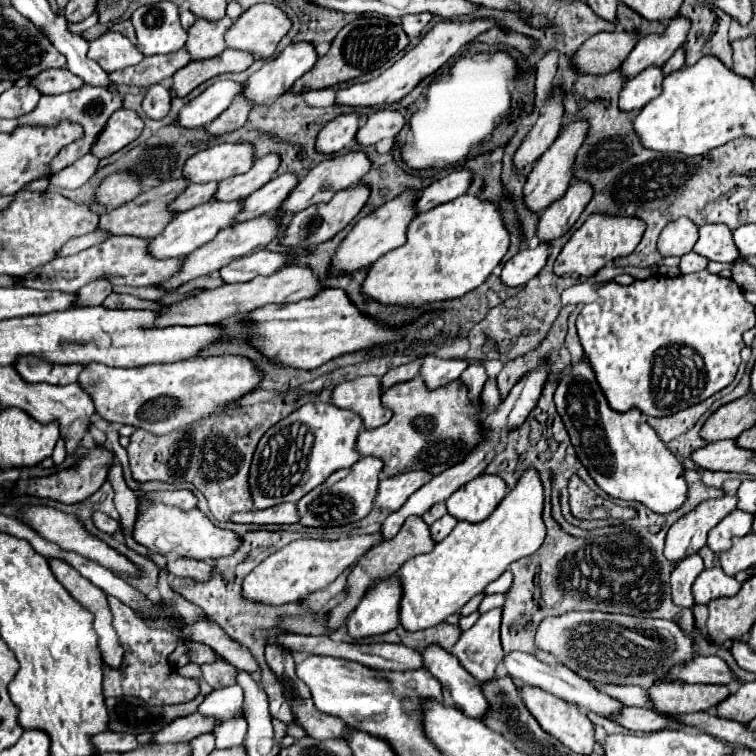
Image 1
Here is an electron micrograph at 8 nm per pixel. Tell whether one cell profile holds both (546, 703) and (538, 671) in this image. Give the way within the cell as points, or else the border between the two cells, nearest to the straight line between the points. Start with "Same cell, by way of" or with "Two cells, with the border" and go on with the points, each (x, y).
Two cells, with the border (525, 685), (537, 686), (570, 704), (574, 704), (583, 713), (587, 713)

